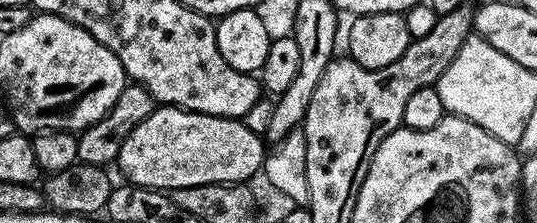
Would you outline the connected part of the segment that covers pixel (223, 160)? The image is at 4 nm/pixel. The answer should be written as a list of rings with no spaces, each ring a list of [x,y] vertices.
[[[162,105],[124,138],[118,152],[117,168],[122,168],[126,176],[123,178],[129,184],[159,191],[249,182],[249,177],[263,168],[268,149],[259,130],[257,133],[249,129],[246,123],[242,119]]]

